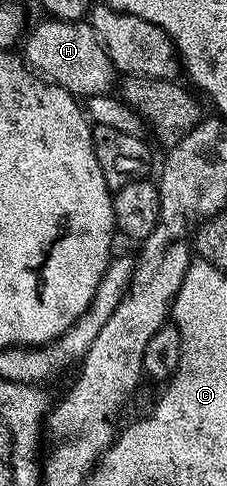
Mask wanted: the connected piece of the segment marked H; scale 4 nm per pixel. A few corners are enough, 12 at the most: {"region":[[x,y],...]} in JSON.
{"region":[[45,18],[25,63],[78,98],[114,91],[88,22]]}

